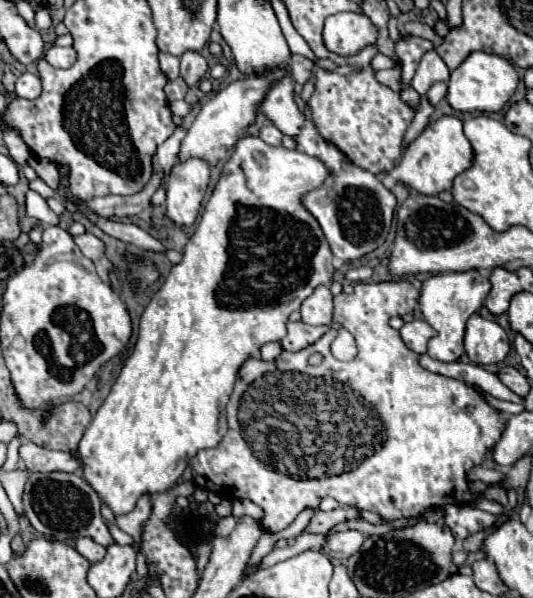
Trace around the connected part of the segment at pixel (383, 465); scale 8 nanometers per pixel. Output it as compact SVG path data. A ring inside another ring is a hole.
M397 279L397 281L383 281L383 283L357 283L353 287L353 293L341 293L335 297L335 313L333 319L339 321L357 341L357 357L351 361L337 361L331 351L329 345L335 339L337 331L327 331L317 343L309 345L307 349L301 349L297 353L289 353L283 351L275 361L265 363L265 361L257 361L257 359L247 359L245 365L239 369L239 379L235 383L235 391L231 395L231 401L227 405L227 423L229 423L229 431L227 435L219 441L217 447L213 449L201 449L193 459L191 459L191 467L193 467L193 481L195 485L213 491L221 497L227 499L239 499L239 497L247 497L253 503L257 503L265 515L261 519L261 525L265 531L269 533L279 533L283 529L287 529L297 515L303 509L317 509L323 497L333 497L339 503L347 503L347 505L357 505L359 509L369 509L375 511L379 515L383 515L385 519L403 519L403 517L411 517L411 515L419 515L421 511L429 509L429 507L445 507L445 505L465 505L469 501L475 499L489 499L489 501L497 501L501 505L507 505L507 491L501 485L489 485L483 493L475 495L469 489L469 479L467 473L473 467L479 467L481 461L487 459L487 453L491 451L491 447L495 447L497 439L501 439L501 431L505 429L505 415L499 409L493 409L485 397L473 389L471 385L463 383L463 381L455 381L455 379L447 379L443 375L431 373L427 369L423 369L419 365L419 355L415 351L411 351L409 347L405 347L401 335L397 329L393 329L389 325L391 317L403 317L407 313L413 313L417 307L419 299L419 289L405 281L405 279ZM311 353L323 353L323 363L319 367L311 367L309 365L309 355Z

